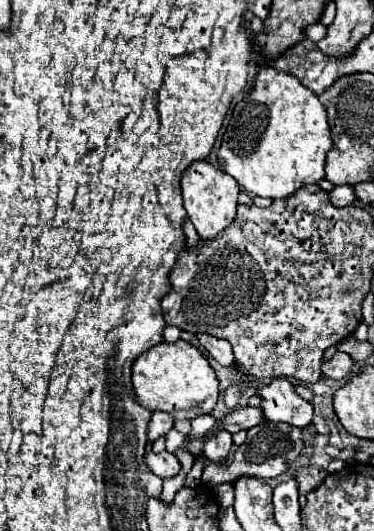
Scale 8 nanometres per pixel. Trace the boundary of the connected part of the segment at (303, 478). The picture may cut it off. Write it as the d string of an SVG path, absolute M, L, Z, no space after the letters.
M317 465L299 467L299 469L293 473L293 479L297 481L297 491L299 491L299 495L305 495L305 493L313 491L315 487L319 487L325 477L327 477L327 469L321 469L321 467L317 467Z

